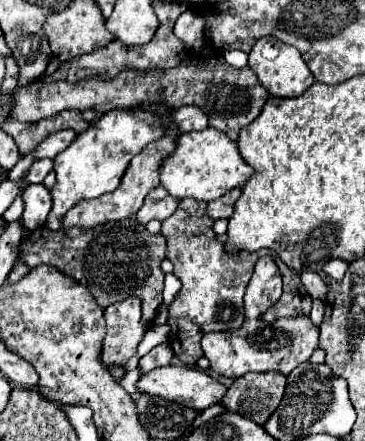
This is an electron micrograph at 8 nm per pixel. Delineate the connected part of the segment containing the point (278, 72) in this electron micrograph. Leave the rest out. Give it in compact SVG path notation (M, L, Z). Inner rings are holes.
M266 36L266 38L260 38L252 52L250 52L250 68L254 68L256 76L258 76L258 82L272 94L272 96L278 96L278 98L294 98L294 96L300 96L302 92L306 92L306 88L312 86L314 78L306 66L306 62L302 60L300 52L296 48L290 48L286 44L282 44L280 40L276 40L272 36Z

